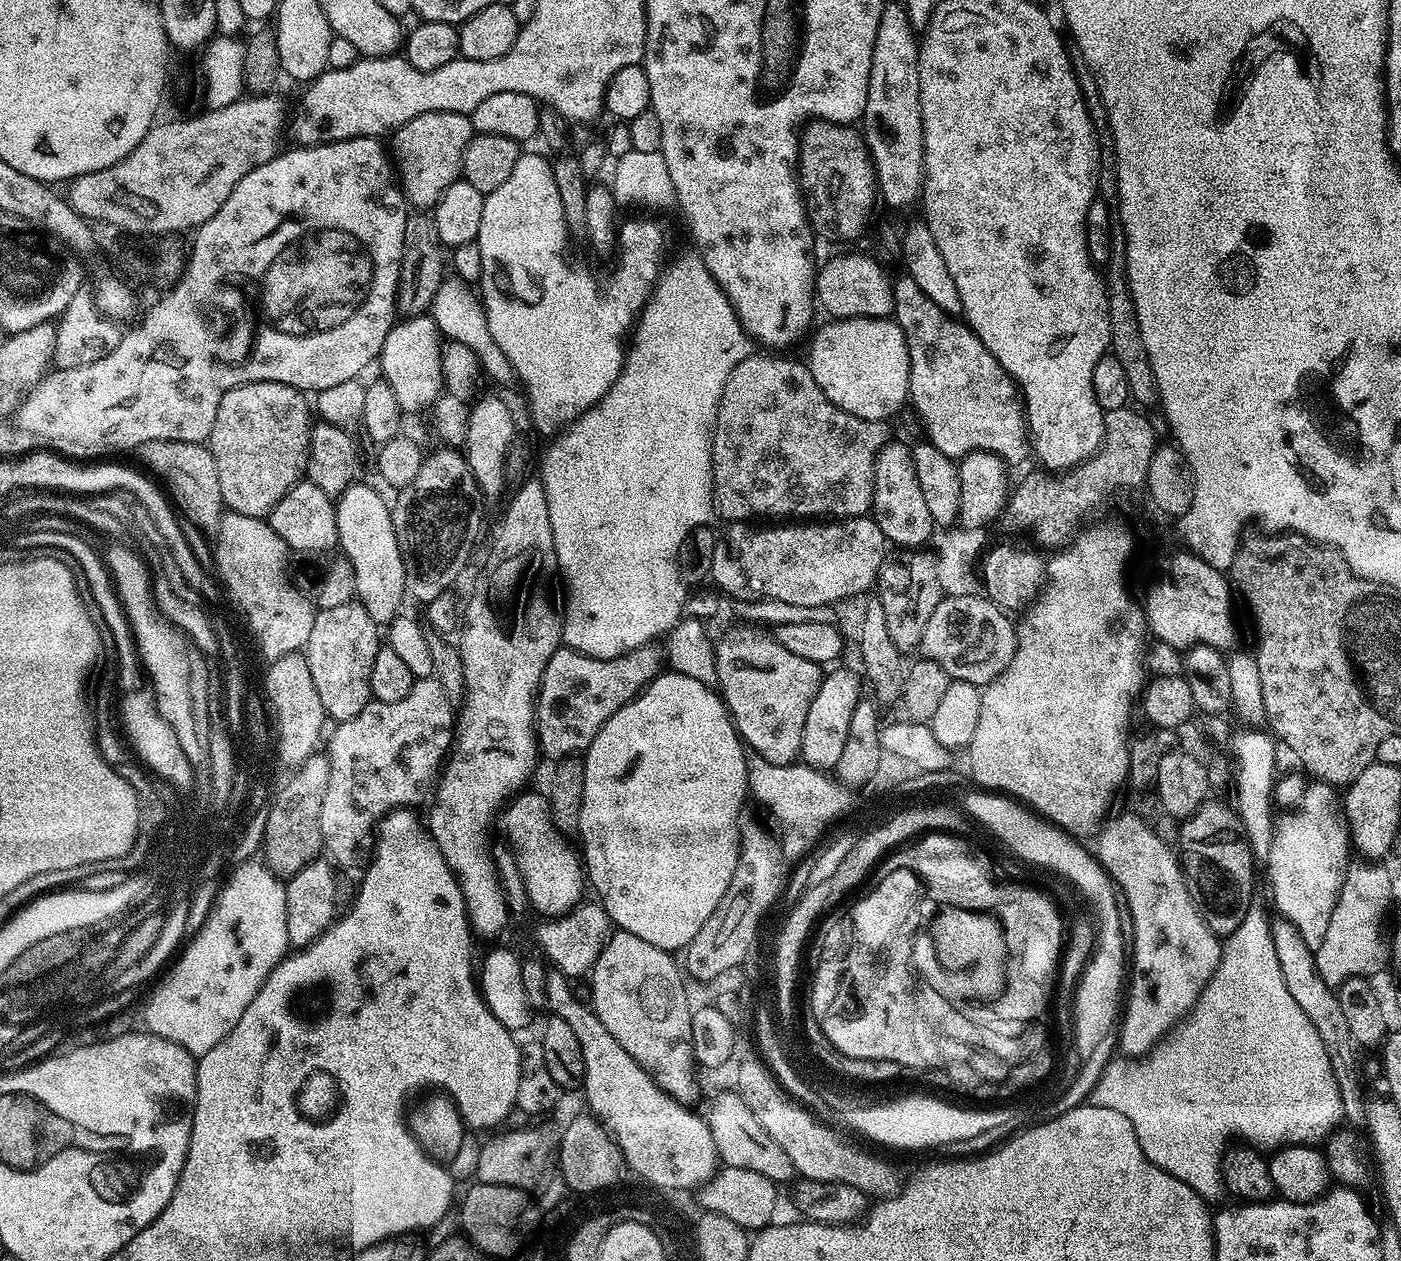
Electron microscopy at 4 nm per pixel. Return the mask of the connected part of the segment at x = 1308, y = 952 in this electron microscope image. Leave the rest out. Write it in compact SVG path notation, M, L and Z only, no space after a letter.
M1283 918L1273 919L1272 937L1274 950L1278 953L1278 966L1282 966L1282 978L1286 978L1286 990L1290 990L1294 1002L1302 1006L1306 1018L1314 1022L1314 1030L1318 1030L1318 1038L1322 1038L1322 1046L1326 1046L1326 1058L1330 1058L1334 1082L1338 1082L1338 1094L1342 1098L1344 1120L1353 1129L1363 1129L1368 1123L1369 1097L1364 1096L1364 1076L1360 1073L1358 1045L1351 1036L1349 1023L1346 1022L1345 1011L1339 1005L1337 993L1316 972L1314 950L1304 944L1304 940L1290 921Z

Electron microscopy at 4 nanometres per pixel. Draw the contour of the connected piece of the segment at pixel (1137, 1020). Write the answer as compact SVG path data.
M1124 812L1121 816L1114 816L1099 829L1095 837L1097 840L1094 855L1112 877L1119 895L1124 895L1124 900L1128 903L1126 916L1128 920L1132 919L1132 936L1130 932L1132 989L1128 988L1126 992L1128 1009L1125 1007L1122 1012L1122 1023L1118 1028L1118 1048L1125 1057L1140 1058L1157 1046L1156 1036L1163 1037L1171 1033L1178 1022L1183 1021L1192 1012L1205 986L1211 982L1212 976L1216 973L1216 967L1220 964L1222 940L1210 930L1210 926L1196 909L1192 895L1188 893L1188 882L1177 853L1173 849L1172 852L1168 849L1171 848L1169 841L1161 838L1143 815L1135 816L1132 812Z

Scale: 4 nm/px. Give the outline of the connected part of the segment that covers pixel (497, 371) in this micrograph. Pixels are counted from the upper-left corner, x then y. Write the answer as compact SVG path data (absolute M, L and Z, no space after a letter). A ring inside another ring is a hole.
M456 278L451 279L445 279L441 283L440 289L436 291L435 298L432 299L430 309L432 321L436 324L441 337L457 340L463 342L465 346L470 346L470 350L474 350L474 354L480 360L481 369L486 373L486 376L488 372L490 379L497 380L500 384L513 383L512 367L506 358L506 354L502 354L502 350L498 350L498 342L494 342L494 338L490 334L490 326L484 313L483 303L469 285Z

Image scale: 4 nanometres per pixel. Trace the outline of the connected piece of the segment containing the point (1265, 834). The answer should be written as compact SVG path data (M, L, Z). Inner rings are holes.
M1260 730L1235 731L1232 740L1232 752L1236 760L1236 800L1234 806L1243 823L1245 836L1251 846L1253 859L1258 862L1267 861L1273 848L1273 834L1276 818L1272 816L1275 805L1275 783L1277 756L1272 754L1275 739L1267 732Z

